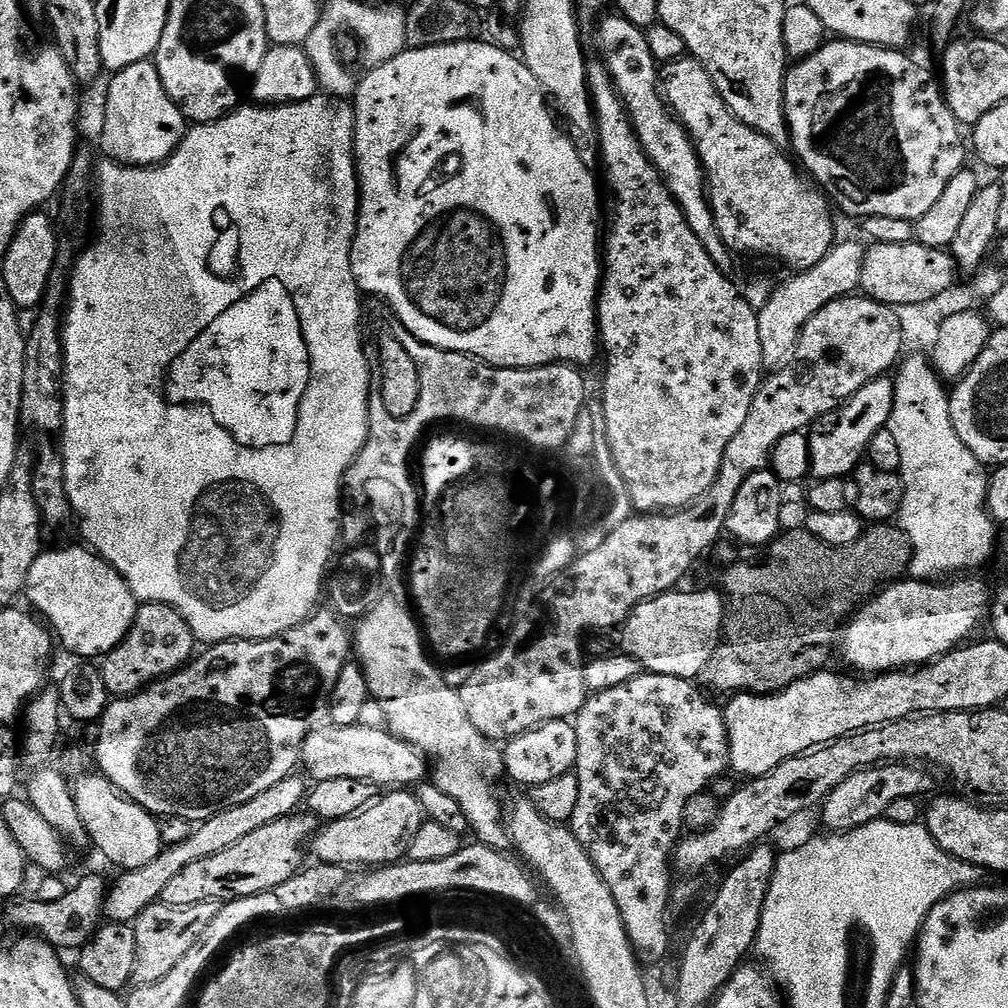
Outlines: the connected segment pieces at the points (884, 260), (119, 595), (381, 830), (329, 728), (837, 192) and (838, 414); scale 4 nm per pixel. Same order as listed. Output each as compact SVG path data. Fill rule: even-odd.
M873 243L865 251L859 291L879 304L893 306L928 302L942 291L957 283L958 269L955 260L943 248L927 248L911 244ZM872 247L872 248L871 248Z
M52 548L41 551L40 557L26 574L23 595L33 604L31 607L50 625L51 631L73 652L76 658L103 658L124 641L136 617L138 601L128 589L127 582L91 548Z
M388 790L377 795L362 810L350 818L327 821L310 841L310 852L321 864L368 864L364 866L387 866L403 861L408 847L418 834L426 819L419 795L408 790Z
M334 724L321 726L306 738L302 749L303 767L308 767L307 775L313 781L326 778L354 778L367 780L377 786L419 785L426 776L426 757L414 746L402 742L385 729L370 729L354 724Z
M832 38L825 42L821 48L810 57L793 63L788 70L788 77L784 83L784 120L788 123L791 136L791 151L800 155L799 163L804 163L803 171L813 176L824 187L823 195L833 205L837 204L848 216L860 216L867 218L881 216L882 218L898 218L913 222L922 219L938 202L942 190L950 186L950 178L954 178L959 172L965 171L964 148L966 152L966 140L960 137L962 125L954 118L954 114L944 101L943 91L939 87L931 88L928 85L928 76L908 56L903 56L903 51L894 48L875 48L872 44L859 44L853 40Z
M882 375L877 380L862 386L862 390L858 390L840 407L812 425L807 438L810 444L811 475L816 480L838 480L851 477L856 467L868 455L870 438L874 438L878 430L888 427L894 396L893 381L887 375Z

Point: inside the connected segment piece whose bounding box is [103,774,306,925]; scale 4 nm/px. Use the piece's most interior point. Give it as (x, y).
(136, 889)

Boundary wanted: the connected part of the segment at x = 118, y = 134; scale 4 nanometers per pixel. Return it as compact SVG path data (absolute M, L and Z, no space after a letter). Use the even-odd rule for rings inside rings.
M151 59L134 62L134 66L126 66L115 73L108 84L108 93L104 96L104 125L100 128L100 148L113 164L125 164L127 168L151 168L168 160L176 153L186 131L186 121L182 110L166 94L166 86L162 86L162 78L158 78L158 70Z

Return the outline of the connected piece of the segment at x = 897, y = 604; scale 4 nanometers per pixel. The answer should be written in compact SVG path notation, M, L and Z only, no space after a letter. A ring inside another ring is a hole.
M904 578L875 593L845 623L849 624L840 640L845 662L860 674L911 670L971 641L976 627L983 620L985 623L990 592L984 589L982 581L964 579L968 578L952 578L947 582Z

